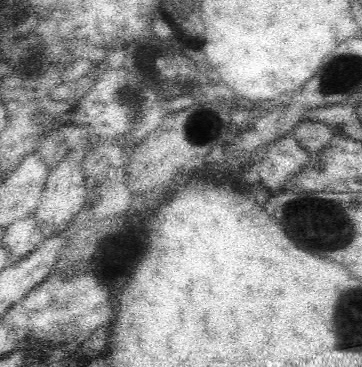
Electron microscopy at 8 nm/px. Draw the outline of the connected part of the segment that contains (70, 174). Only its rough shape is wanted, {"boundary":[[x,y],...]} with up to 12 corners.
{"boundary":[[84,153],[52,167],[33,218],[63,233],[86,203]]}

